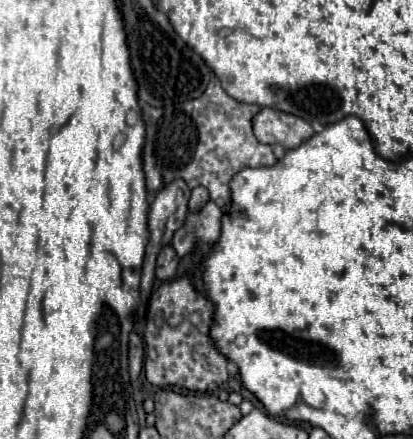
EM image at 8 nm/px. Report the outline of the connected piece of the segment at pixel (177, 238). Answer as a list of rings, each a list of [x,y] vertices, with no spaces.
[[[211,200],[205,204],[201,212],[189,212],[185,224],[175,232],[171,240],[171,246],[177,252],[177,256],[183,258],[185,254],[189,254],[197,240],[217,244],[221,236],[221,214],[223,212]]]

